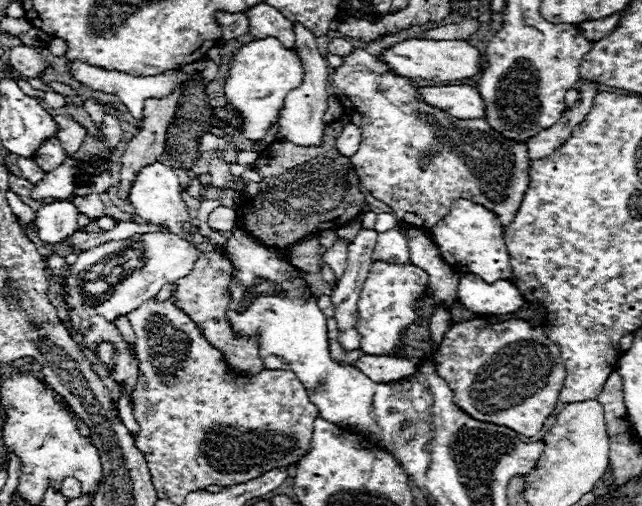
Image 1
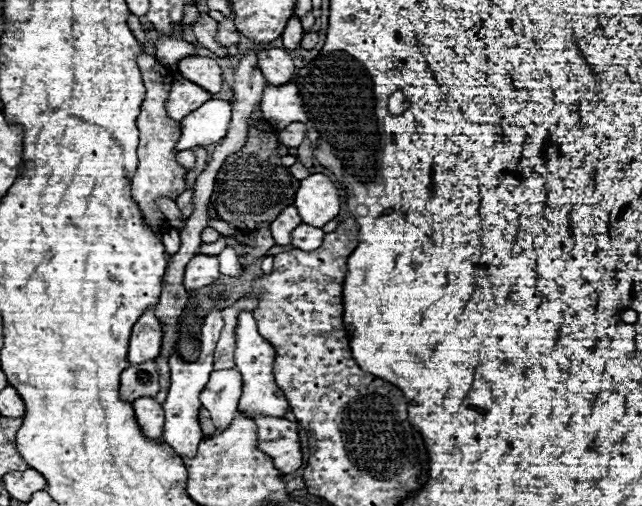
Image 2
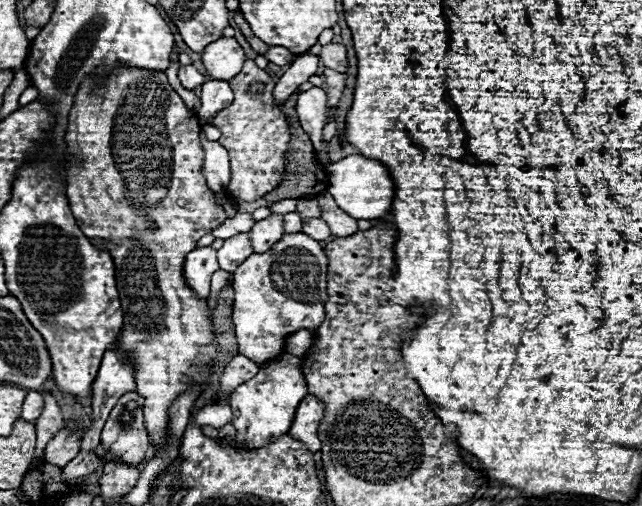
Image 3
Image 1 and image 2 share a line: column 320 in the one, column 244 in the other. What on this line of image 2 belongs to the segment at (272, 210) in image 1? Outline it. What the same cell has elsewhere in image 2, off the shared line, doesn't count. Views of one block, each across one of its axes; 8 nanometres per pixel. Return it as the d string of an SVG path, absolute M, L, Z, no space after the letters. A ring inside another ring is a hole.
M254 126L248 128L244 148L228 156L226 166L222 166L220 174L216 176L212 206L218 212L220 220L238 230L252 232L260 222L272 222L282 212L282 208L294 204L300 180L296 180L288 168L282 166L278 148L280 144L274 134L262 132Z

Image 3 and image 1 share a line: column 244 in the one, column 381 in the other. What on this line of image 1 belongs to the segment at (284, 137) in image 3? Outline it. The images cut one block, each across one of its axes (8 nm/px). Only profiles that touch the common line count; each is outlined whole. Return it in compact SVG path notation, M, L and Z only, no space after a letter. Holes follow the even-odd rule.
M356 48L354 54L344 58L344 66L336 68L332 74L332 84L334 94L360 114L360 118L350 118L362 130L358 152L352 156L360 182L376 200L388 204L402 222L432 228L448 214L456 198L468 198L496 210L504 228L514 220L528 188L530 160L526 144L516 144L516 140L500 136L484 118L458 120L448 116L448 112L426 104L410 78L390 72L384 62L362 48Z

